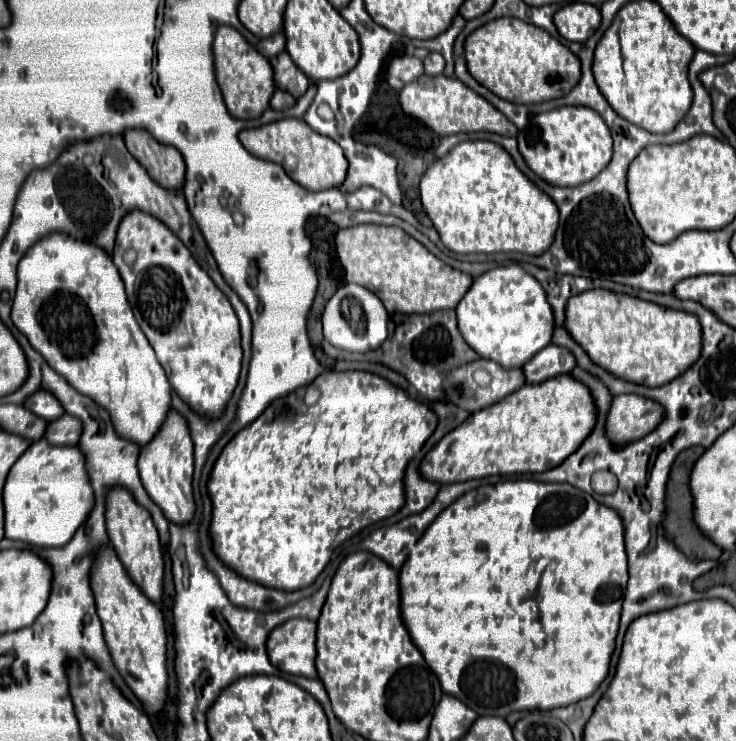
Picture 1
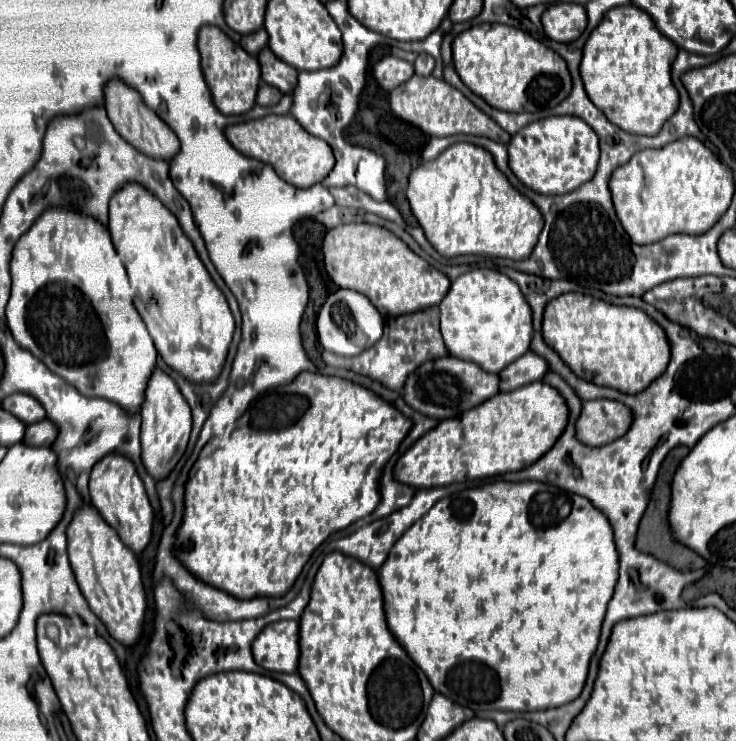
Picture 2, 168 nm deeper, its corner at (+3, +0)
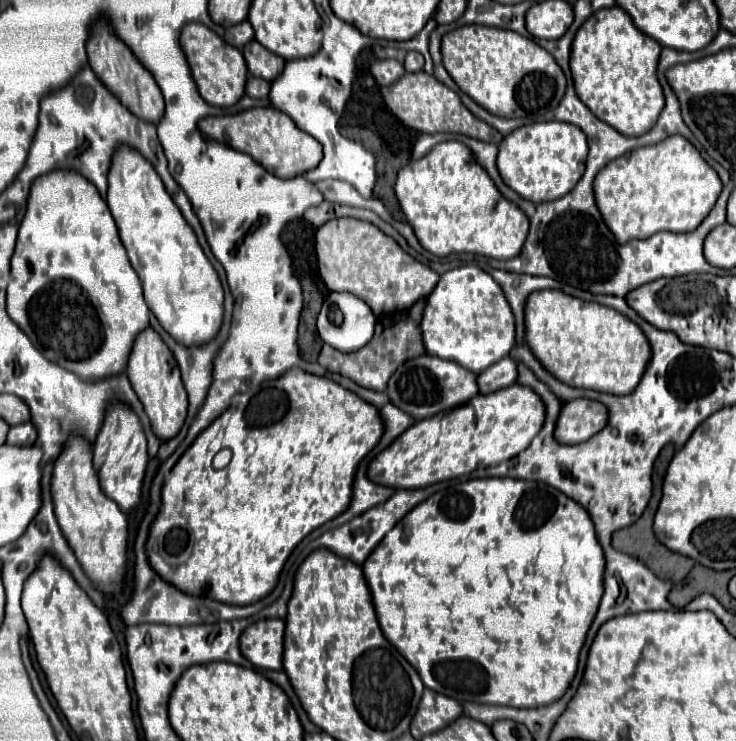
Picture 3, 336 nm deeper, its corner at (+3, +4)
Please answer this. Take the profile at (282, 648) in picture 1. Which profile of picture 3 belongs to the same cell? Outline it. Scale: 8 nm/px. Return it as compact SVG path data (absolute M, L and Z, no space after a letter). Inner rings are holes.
M280 618L258 620L242 634L242 652L258 668L282 670L284 656L284 630L286 624Z

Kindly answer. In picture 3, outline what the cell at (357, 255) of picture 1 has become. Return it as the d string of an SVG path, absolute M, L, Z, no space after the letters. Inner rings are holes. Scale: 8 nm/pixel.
M336 218L322 224L316 230L316 258L318 258L320 278L328 286L328 290L356 294L372 308L376 316L410 308L420 298L426 298L440 280L440 276L430 266L414 260L408 252L400 248L400 244L394 238L386 236L378 226L356 218Z

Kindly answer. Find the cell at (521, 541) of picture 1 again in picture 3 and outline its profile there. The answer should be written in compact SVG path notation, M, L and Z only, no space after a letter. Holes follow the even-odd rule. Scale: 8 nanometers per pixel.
M476 478L440 490L424 500L414 512L408 512L388 534L382 544L372 552L370 560L362 566L366 582L372 592L372 602L378 614L380 628L386 640L418 670L426 688L442 692L460 702L500 704L514 708L538 708L560 700L578 672L580 650L586 642L590 624L598 612L604 594L604 570L606 558L598 542L594 522L576 500L570 500L564 492L550 488L548 484L534 480L514 478Z

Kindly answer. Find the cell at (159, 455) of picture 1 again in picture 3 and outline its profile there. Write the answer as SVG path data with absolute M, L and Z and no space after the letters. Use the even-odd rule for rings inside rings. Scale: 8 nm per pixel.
M152 328L144 330L136 338L134 350L128 360L126 374L130 378L134 392L138 394L138 398L144 406L144 412L150 418L150 426L152 426L152 432L156 434L156 438L160 442L168 442L174 436L178 436L184 426L186 414L188 414L188 396L186 396L184 384L180 380L180 370L178 370L178 364L176 364L172 352L168 350L168 346L160 340L160 336Z

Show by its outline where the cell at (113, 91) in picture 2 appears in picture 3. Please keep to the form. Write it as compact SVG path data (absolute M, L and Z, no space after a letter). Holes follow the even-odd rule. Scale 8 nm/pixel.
M98 22L92 30L92 36L88 40L88 64L94 70L94 74L102 80L102 84L138 118L150 120L150 124L158 126L164 116L164 100L162 94L148 70L140 66L140 62L134 58L134 54L112 34L108 24Z

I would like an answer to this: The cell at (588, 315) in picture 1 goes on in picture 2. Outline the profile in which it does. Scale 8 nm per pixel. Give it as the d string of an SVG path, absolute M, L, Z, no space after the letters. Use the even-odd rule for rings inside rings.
M566 292L550 300L544 308L542 336L578 378L626 394L642 392L670 362L670 344L664 330L642 310L614 306L586 294Z

